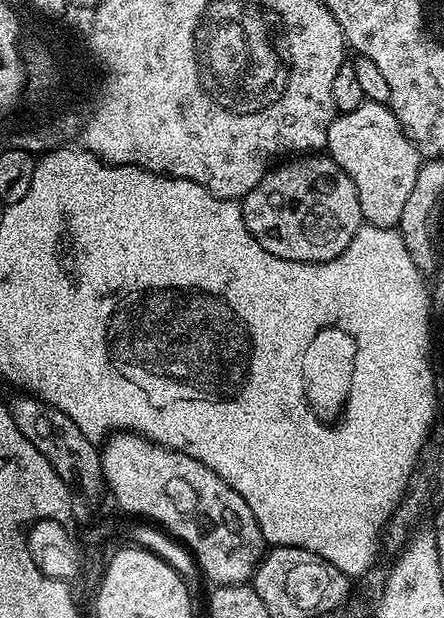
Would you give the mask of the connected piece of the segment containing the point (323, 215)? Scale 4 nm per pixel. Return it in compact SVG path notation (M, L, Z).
M300 155L269 168L258 187L239 202L239 207L250 235L270 255L291 261L334 259L346 251L364 221L350 175L327 155Z

